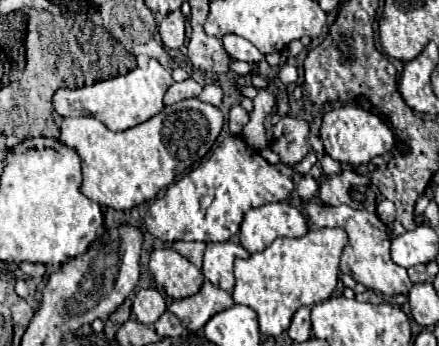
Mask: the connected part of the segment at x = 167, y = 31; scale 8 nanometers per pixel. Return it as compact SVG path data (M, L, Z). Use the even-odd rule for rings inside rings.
M181 11L169 13L159 23L159 35L167 47L179 49L185 41L185 17L183 17L183 13Z

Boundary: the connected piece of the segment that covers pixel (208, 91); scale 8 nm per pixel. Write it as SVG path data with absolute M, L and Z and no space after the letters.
M207 85L207 87L203 89L203 93L199 95L199 99L201 99L203 103L209 103L209 105L219 107L221 101L223 101L223 89L221 89L219 85Z

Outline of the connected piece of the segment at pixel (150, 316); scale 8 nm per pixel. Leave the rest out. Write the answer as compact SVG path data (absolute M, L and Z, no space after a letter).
M141 289L133 299L133 315L139 323L151 325L165 313L165 299L157 289Z

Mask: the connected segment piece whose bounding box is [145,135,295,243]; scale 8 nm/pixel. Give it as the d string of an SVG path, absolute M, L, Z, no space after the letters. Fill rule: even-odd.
M229 135L205 163L167 187L165 195L149 207L145 223L165 243L173 243L175 239L203 243L229 241L239 231L245 211L271 201L285 201L293 189L293 181L267 163L259 151L247 147L243 137Z

